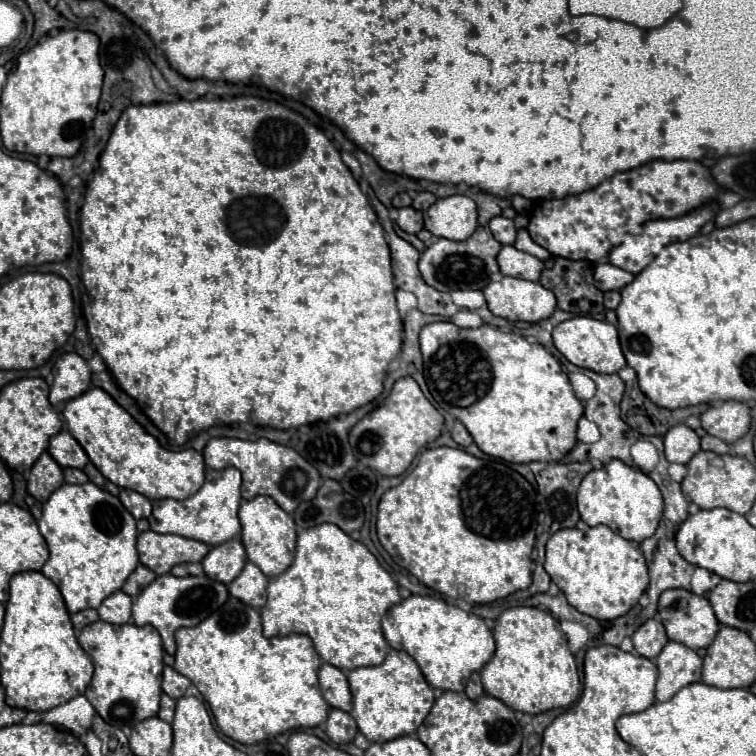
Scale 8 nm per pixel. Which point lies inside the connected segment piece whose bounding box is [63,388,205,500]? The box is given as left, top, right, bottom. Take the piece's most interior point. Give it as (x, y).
(117, 445)

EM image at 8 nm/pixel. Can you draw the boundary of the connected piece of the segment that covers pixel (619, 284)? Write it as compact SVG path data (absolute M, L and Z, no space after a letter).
M611 262L605 264L597 264L595 266L595 286L603 292L607 290L621 290L623 286L627 286L635 276L619 266L613 266Z

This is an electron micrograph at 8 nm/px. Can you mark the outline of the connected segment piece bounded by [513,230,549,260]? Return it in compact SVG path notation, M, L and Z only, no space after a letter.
M519 230L517 232L517 240L515 240L515 244L513 244L517 250L523 250L523 252L529 252L529 254L533 254L533 256L537 256L537 258L541 258L541 260L545 260L549 254L547 254L547 250L545 248L541 248L541 246L537 246L531 238L529 238L529 234L527 234L527 230Z

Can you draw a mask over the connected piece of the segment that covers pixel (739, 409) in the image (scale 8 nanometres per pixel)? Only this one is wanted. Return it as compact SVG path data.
M735 400L721 402L721 406L713 406L705 414L701 414L703 430L711 436L721 438L727 444L733 444L735 440L745 436L749 424L751 424L749 406Z

